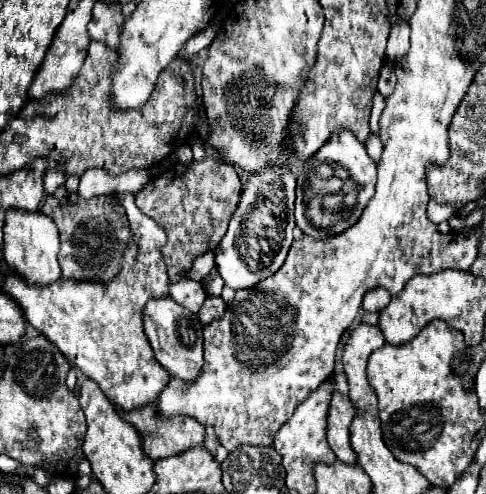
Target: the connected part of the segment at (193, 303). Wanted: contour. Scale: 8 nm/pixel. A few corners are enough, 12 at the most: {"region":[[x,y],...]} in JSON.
{"region":[[198,281],[170,285],[170,297],[198,313],[206,291]]}

